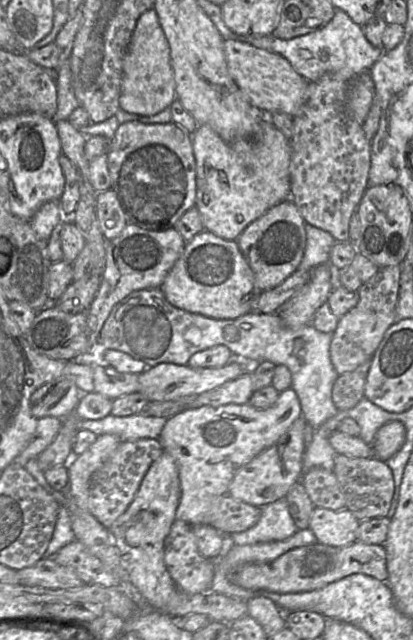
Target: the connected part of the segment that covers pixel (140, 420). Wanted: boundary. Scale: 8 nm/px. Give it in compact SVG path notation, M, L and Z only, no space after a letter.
M141 413L130 416L107 416L97 419L79 420L79 429L84 428L92 431L97 436L103 434L113 434L121 439L139 440L139 439L158 439L162 429L167 421L165 417L153 417Z

